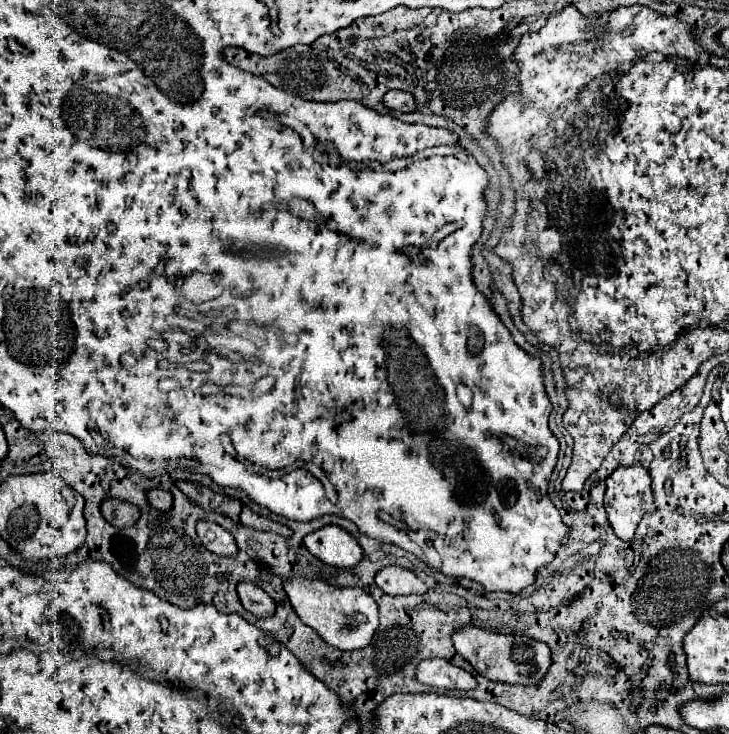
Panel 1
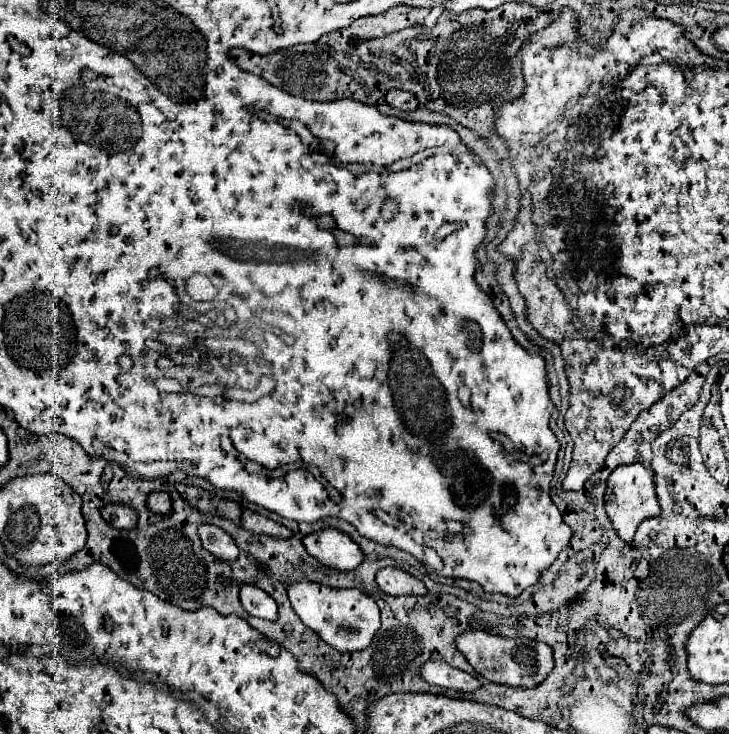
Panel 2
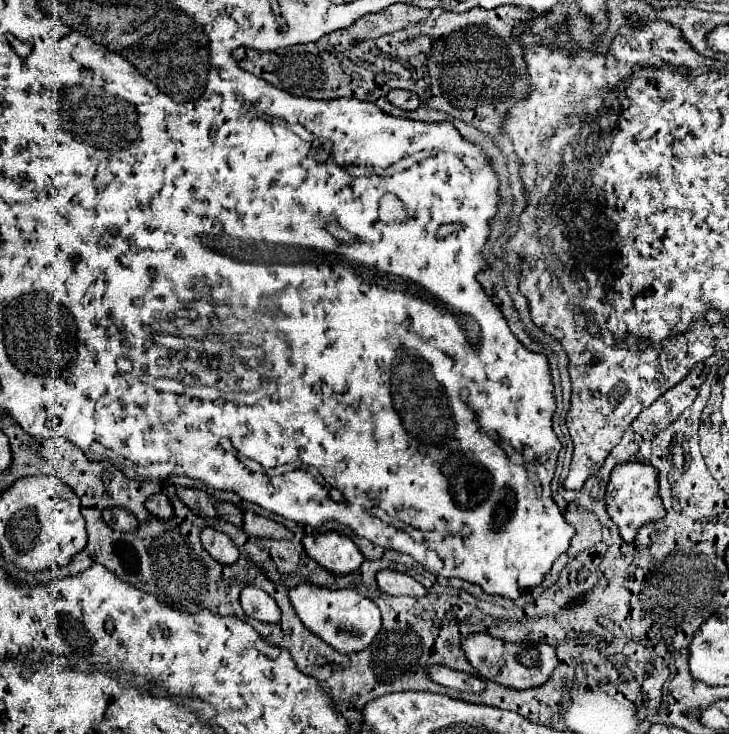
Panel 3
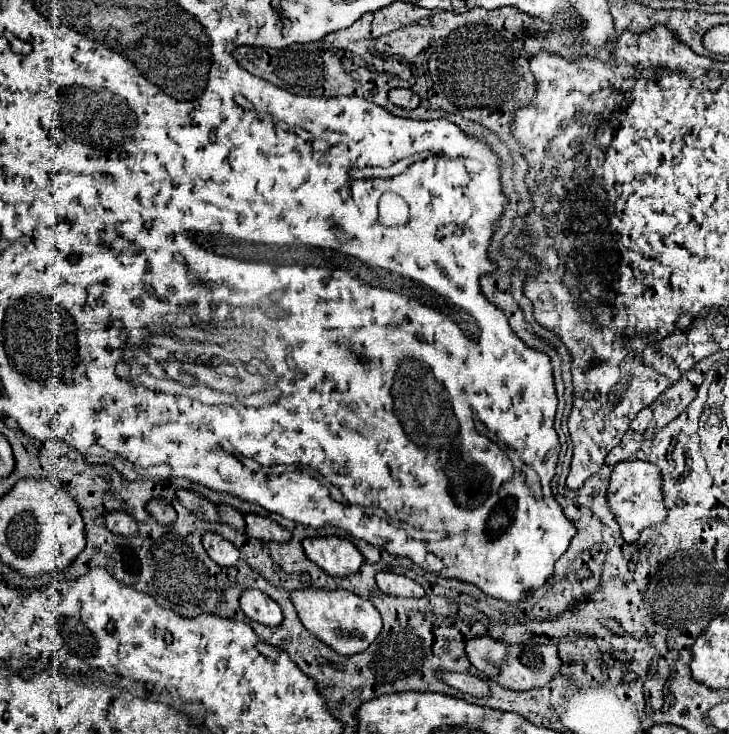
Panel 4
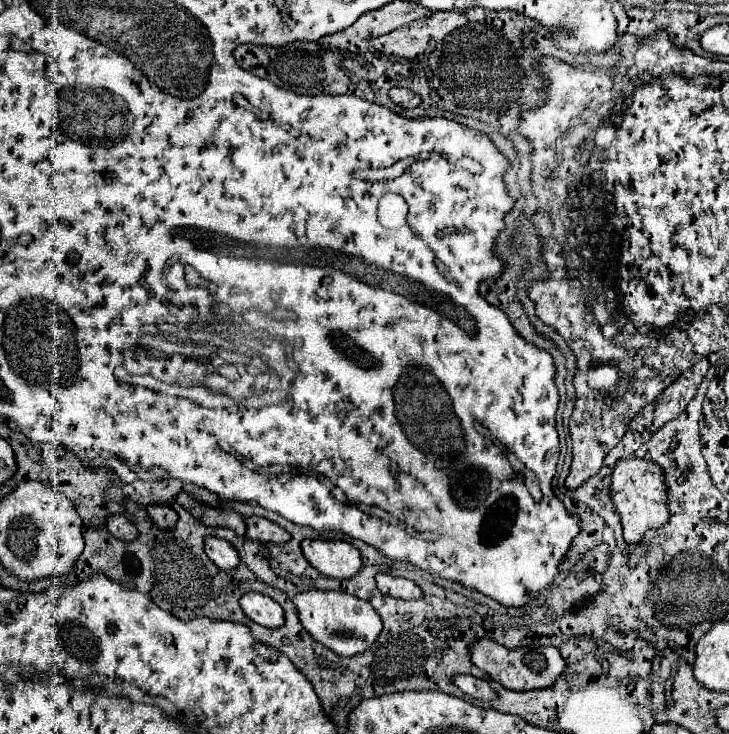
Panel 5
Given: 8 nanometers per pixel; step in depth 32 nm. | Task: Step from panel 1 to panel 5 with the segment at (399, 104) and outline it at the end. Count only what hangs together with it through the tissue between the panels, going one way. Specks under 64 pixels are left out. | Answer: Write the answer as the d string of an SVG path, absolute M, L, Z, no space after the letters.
M392 88L390 90L390 100L394 102L394 104L400 104L400 106L404 106L404 108L416 108L422 100L420 100L420 96L416 96L412 90L408 90L408 88Z

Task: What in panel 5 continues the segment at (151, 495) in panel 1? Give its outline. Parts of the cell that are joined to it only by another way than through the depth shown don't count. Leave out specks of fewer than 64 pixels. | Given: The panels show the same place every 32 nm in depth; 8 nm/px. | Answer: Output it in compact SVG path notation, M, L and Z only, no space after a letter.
M150 504L146 510L148 510L148 516L154 520L154 524L158 524L160 528L172 528L178 520L174 508L168 504Z

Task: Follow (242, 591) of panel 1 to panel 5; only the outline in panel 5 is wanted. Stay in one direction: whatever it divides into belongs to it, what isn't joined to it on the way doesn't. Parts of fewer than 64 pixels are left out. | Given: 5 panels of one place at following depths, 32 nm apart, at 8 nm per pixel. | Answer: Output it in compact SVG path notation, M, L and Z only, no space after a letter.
M246 592L240 598L240 606L252 622L258 622L266 628L280 628L284 624L284 612L280 604L270 596L264 596L260 592Z

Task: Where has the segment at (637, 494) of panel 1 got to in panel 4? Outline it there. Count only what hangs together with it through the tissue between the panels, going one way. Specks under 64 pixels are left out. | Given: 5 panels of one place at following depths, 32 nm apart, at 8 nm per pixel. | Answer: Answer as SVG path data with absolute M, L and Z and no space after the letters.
M628 460L628 462L618 462L614 466L606 496L608 496L610 512L614 514L616 522L620 524L622 538L628 544L638 540L640 530L666 520L666 508L664 508L664 500L662 500L662 484L660 482L662 482L660 470L650 462Z

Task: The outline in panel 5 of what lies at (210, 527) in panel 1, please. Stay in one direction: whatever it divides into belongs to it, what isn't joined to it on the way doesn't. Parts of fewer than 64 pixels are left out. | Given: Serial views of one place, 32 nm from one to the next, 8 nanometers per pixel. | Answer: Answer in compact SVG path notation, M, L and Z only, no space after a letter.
M206 536L204 538L204 550L206 550L208 558L222 570L232 570L240 562L238 552L232 548L232 544L218 538L218 536Z

